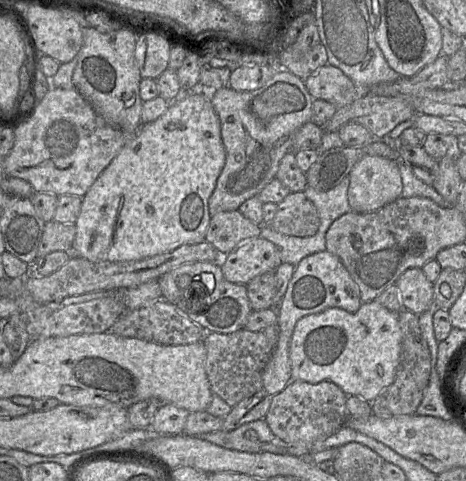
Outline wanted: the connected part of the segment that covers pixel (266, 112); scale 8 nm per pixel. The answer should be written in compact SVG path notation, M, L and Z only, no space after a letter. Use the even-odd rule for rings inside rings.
M284 69L275 70L263 86L253 91L236 91L227 86L209 93L221 122L226 152L225 165L208 200L211 217L218 212L237 210L276 176L281 159L293 150L296 131L312 120L314 99L304 80Z

